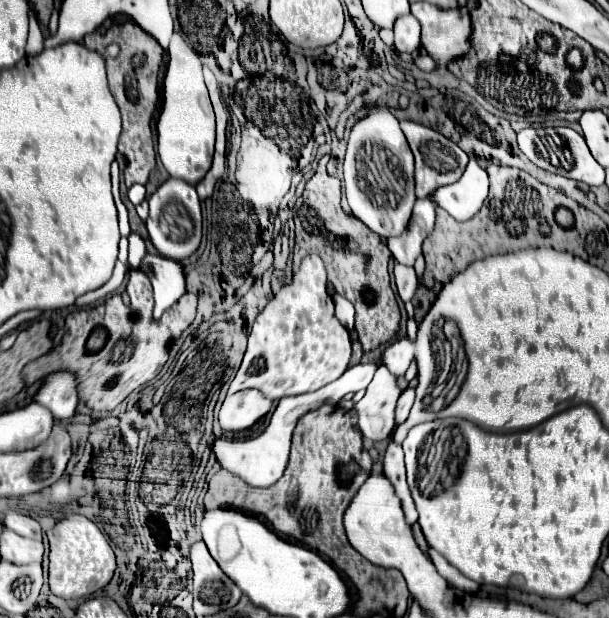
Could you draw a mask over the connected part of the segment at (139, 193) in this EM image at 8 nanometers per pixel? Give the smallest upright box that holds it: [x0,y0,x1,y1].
[128,184,147,206]

